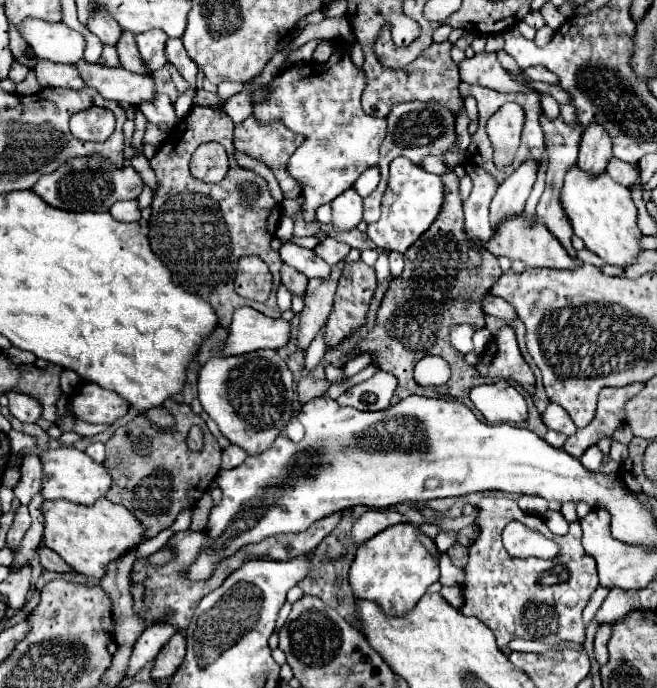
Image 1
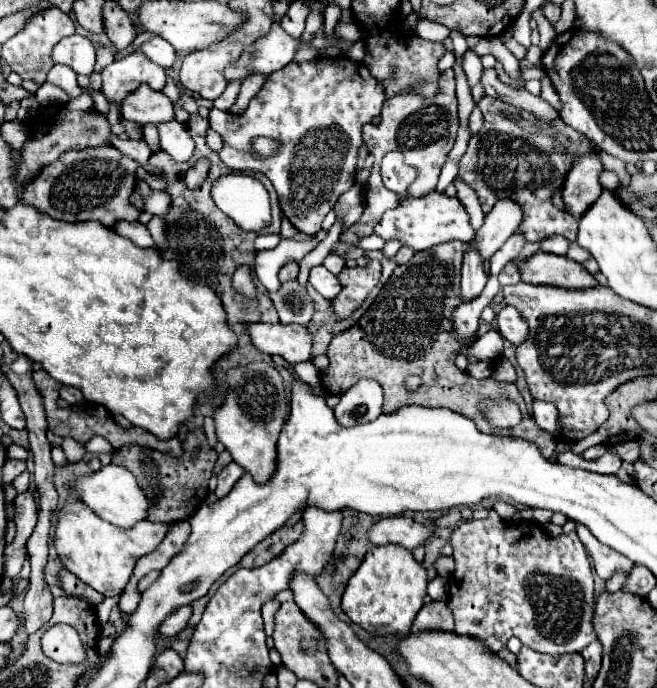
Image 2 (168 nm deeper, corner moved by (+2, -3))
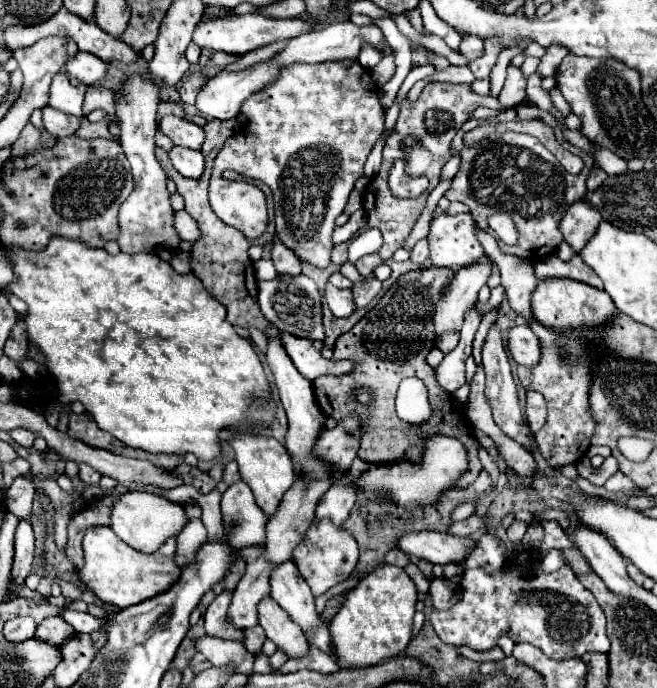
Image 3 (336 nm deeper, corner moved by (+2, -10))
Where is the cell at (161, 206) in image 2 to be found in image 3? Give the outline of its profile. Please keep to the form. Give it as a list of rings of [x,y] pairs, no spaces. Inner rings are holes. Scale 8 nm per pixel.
[[[186,210],[174,212],[174,230],[178,232],[178,236],[182,240],[190,240],[190,242],[194,242],[198,238],[198,234],[200,234],[196,222],[190,218],[190,214]]]

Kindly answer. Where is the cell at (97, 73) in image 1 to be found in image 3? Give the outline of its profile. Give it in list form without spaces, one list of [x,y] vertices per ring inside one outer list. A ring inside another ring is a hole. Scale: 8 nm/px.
[[[164,116],[158,122],[158,130],[162,134],[166,134],[176,146],[200,150],[202,142],[204,142],[204,130],[184,118],[178,118],[178,116]]]

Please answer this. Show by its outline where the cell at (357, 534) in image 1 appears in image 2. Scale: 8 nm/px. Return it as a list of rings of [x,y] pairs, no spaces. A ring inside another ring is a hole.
[[[386,517],[370,527],[370,541],[374,545],[400,545],[408,551],[426,545],[426,541],[432,537],[432,529],[426,525],[416,523],[410,517]]]

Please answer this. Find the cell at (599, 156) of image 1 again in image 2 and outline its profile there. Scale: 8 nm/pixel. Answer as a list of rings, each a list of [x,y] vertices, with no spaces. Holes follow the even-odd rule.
[[[594,149],[592,153],[576,161],[576,165],[570,169],[566,177],[566,185],[562,191],[562,203],[566,213],[578,219],[592,205],[594,197],[600,197],[602,193],[602,185],[598,181],[600,171],[602,171],[602,163]]]

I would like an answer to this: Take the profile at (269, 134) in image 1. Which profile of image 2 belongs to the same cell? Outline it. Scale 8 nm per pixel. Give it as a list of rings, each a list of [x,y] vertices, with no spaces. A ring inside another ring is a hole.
[[[264,137],[254,139],[254,151],[258,155],[270,155],[270,153],[276,153],[276,149],[278,149],[278,145],[274,145],[274,141],[270,141],[270,139],[264,139]]]

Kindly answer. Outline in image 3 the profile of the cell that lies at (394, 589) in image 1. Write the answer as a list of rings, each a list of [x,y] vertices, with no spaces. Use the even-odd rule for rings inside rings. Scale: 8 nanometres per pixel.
[[[380,564],[346,594],[338,614],[330,622],[334,650],[340,668],[366,668],[384,658],[400,654],[412,640],[412,618],[416,612],[418,590],[404,568]]]

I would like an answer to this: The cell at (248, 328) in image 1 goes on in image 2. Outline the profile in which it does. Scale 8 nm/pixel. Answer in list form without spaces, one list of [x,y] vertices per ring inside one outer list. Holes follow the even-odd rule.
[[[248,325],[248,333],[258,351],[280,355],[288,363],[312,359],[312,335],[304,325]]]

